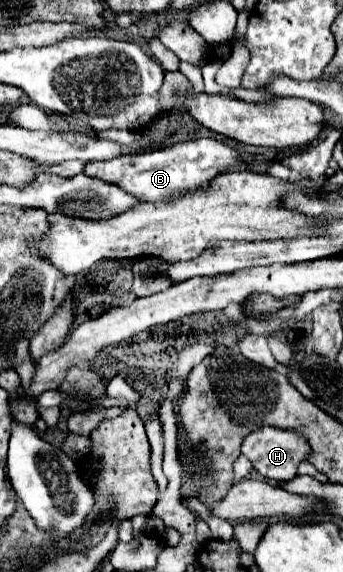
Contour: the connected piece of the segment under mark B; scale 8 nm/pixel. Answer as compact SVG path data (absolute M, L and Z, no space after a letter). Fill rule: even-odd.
M198 138L136 156L122 156L104 162L88 162L84 166L84 174L100 176L106 182L122 186L124 190L128 190L130 194L134 194L144 202L158 202L158 200L166 202L186 192L208 190L216 176L224 174L228 168L238 164L238 158L240 154L228 144L214 138Z

